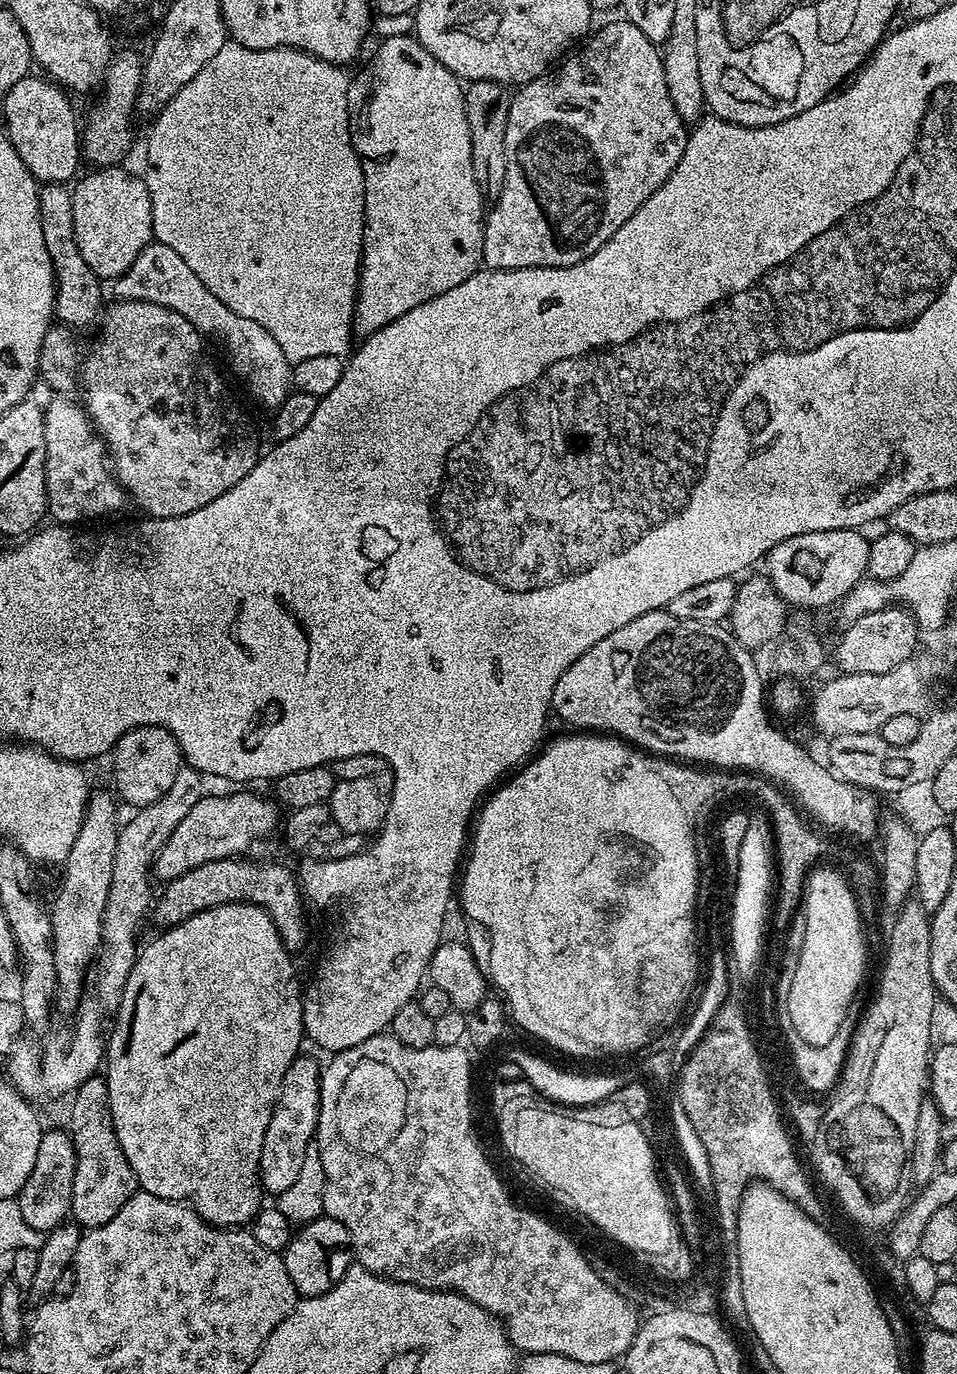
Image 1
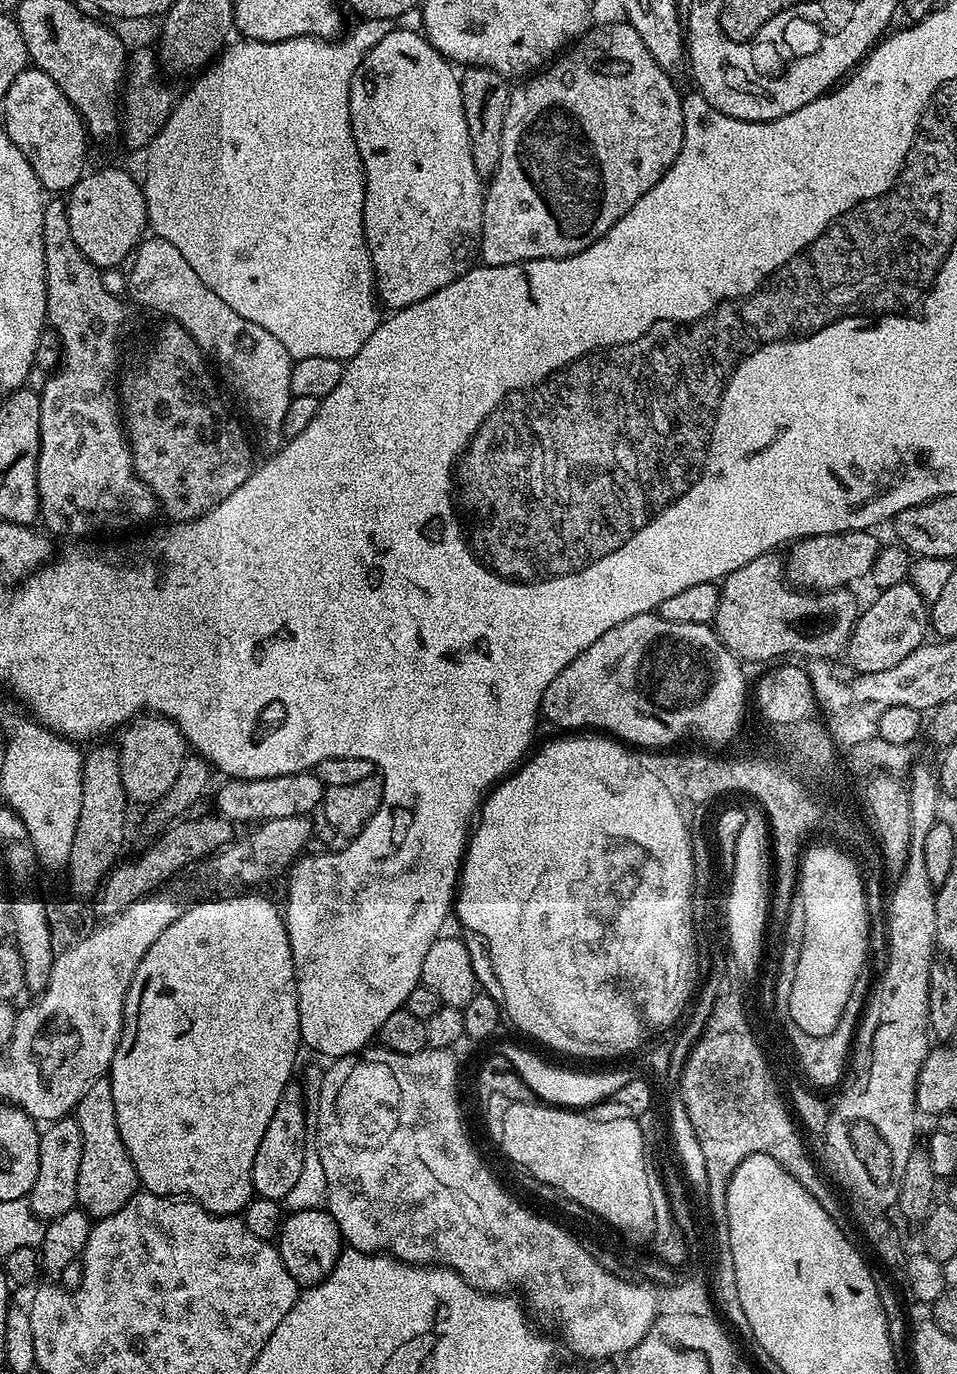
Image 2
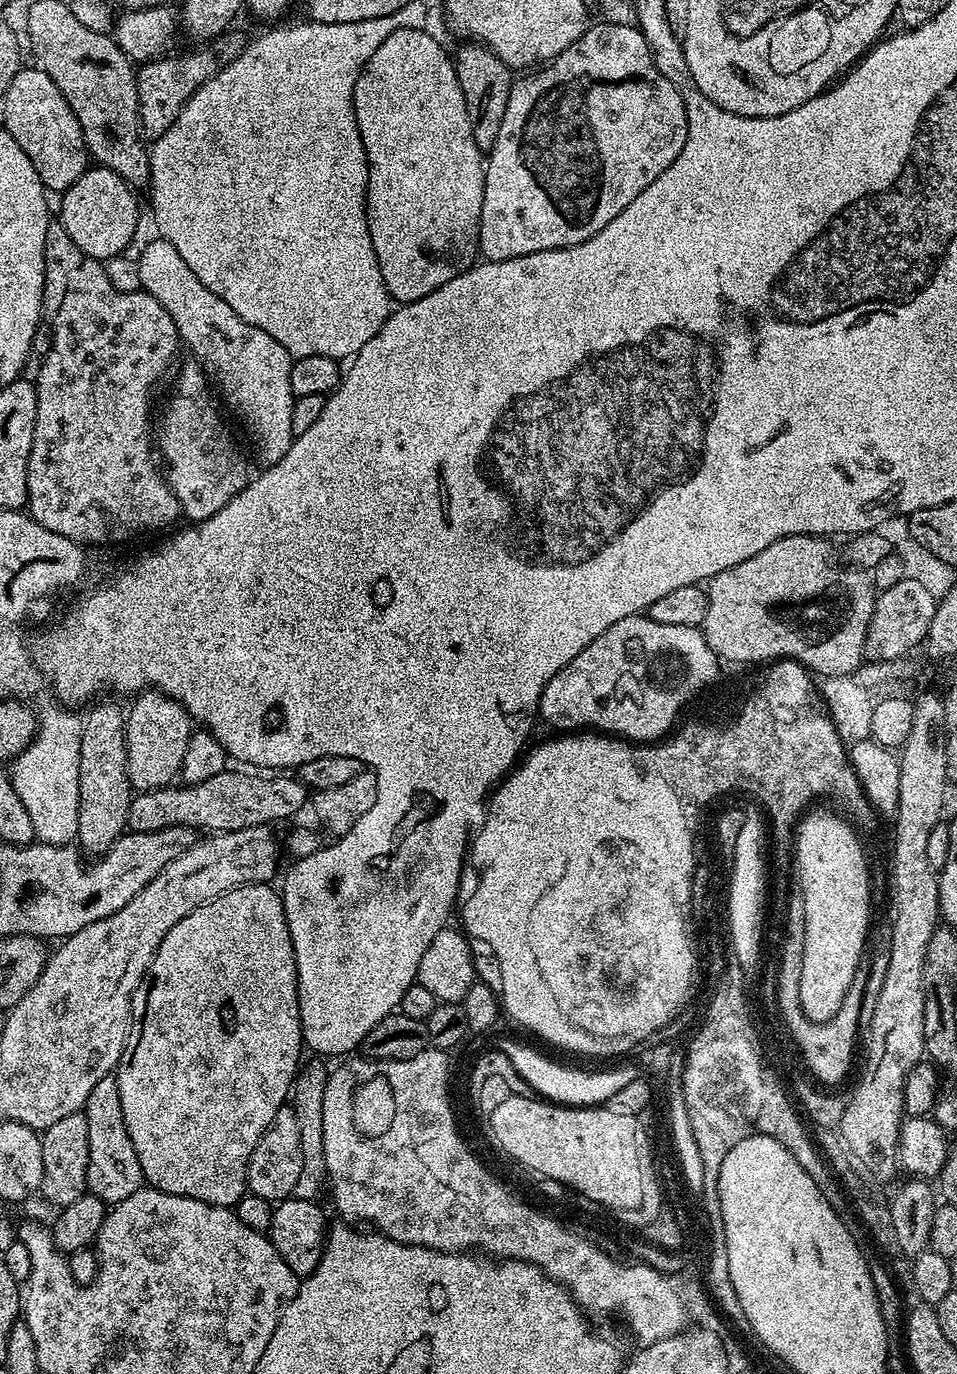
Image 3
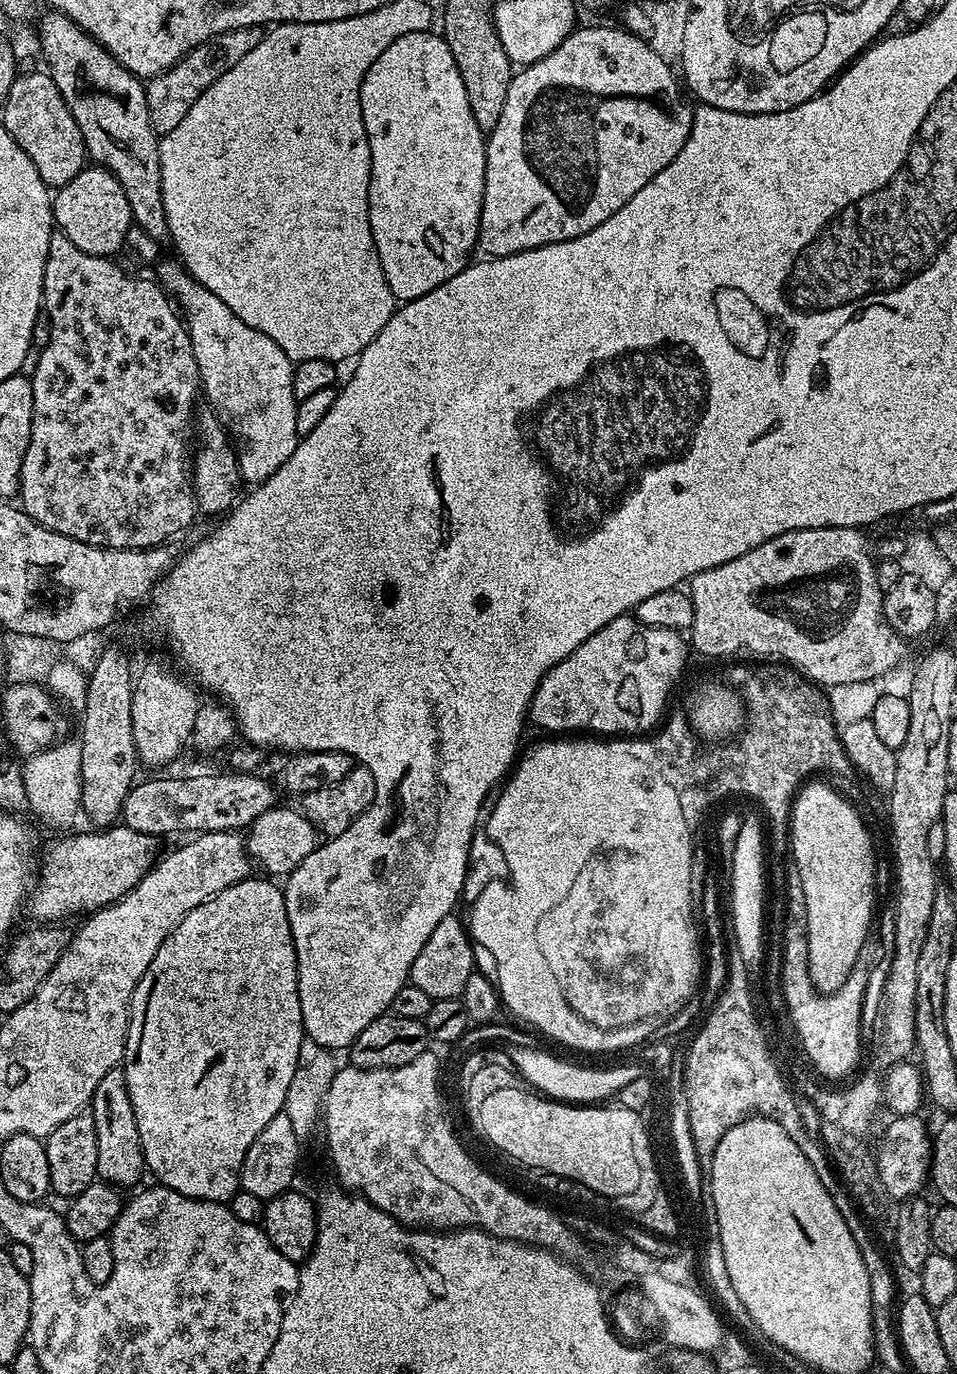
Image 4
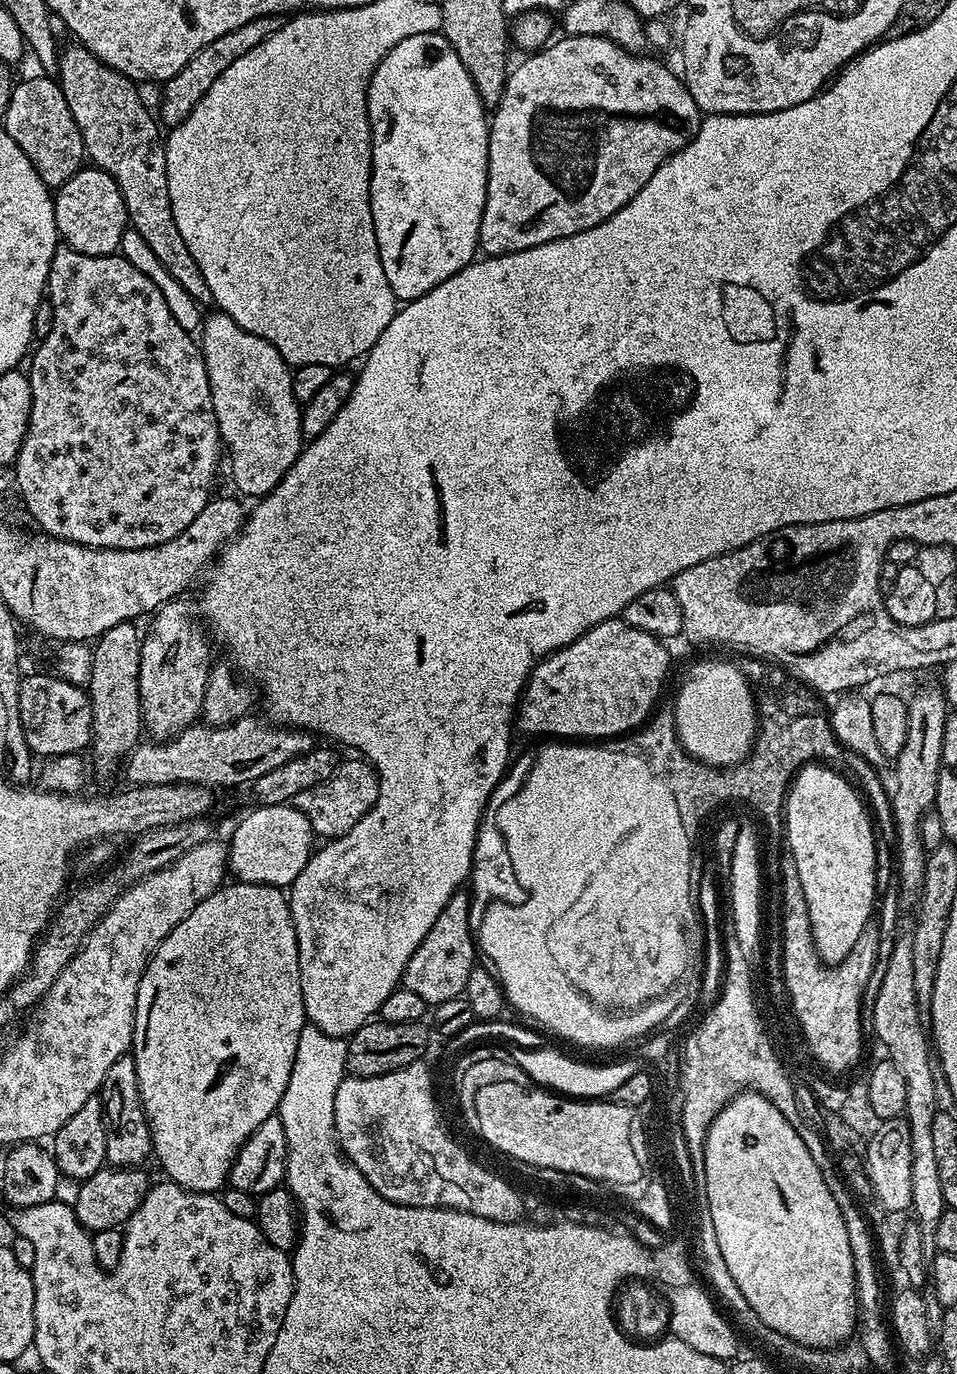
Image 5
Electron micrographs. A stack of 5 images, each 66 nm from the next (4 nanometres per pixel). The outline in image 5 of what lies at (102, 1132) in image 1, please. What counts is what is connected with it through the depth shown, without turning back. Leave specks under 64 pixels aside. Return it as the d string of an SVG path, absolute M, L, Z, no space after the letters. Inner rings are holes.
M131 1055L118 1058L110 1070L106 1070L106 1078L102 1078L102 1086L98 1093L102 1122L106 1130L106 1161L114 1168L131 1168L143 1165L144 1159L152 1156L152 1135L148 1129L148 1119L142 1106L142 1098L138 1094L138 1072Z

